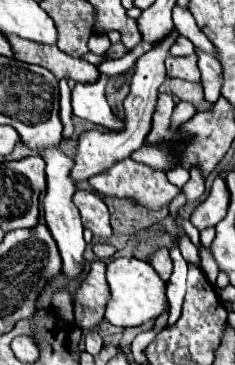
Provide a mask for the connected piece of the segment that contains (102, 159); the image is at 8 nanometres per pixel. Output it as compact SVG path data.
M177 31L167 37L167 41L163 41L163 45L151 49L151 53L145 53L137 65L135 65L135 75L131 81L131 93L127 97L127 111L125 111L125 129L115 133L115 131L107 131L107 133L99 133L97 129L93 131L85 131L79 137L77 143L77 157L75 157L75 169L73 169L73 177L79 181L85 181L97 173L103 173L105 169L109 169L115 161L121 161L123 157L129 157L133 151L137 151L139 147L145 145L147 133L151 131L151 117L155 113L155 103L157 103L157 89L159 85L165 81L165 57L169 55L169 47L171 43L177 39Z

